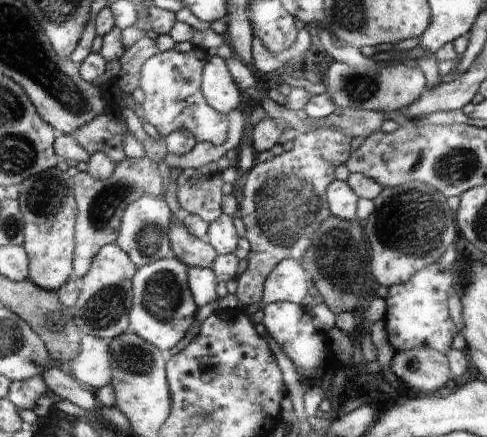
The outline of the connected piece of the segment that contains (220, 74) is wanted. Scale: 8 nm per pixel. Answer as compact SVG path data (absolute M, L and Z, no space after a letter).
M216 55L208 61L203 78L203 89L204 94L207 95L208 102L210 102L216 110L219 110L224 114L230 114L232 110L239 107L241 108L243 105L245 95L242 94L241 89L232 78L230 68L228 68L228 64L226 64L226 59L219 55Z

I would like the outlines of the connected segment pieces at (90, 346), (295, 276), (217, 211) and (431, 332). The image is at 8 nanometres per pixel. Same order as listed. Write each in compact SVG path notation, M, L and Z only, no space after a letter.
M83 334L84 354L72 364L75 377L84 385L108 386L114 376L114 360L110 340Z
M287 259L279 262L262 287L264 304L288 301L300 305L310 288L310 282L306 280L301 262Z
M217 161L206 165L204 168L183 170L177 182L179 184L177 194L179 202L188 212L202 216L210 224L224 214L222 198L224 198L224 184L226 182L224 182L222 170L220 170L220 164Z
M434 262L432 266L424 266L422 270L418 270L408 282L388 288L385 322L388 340L395 351L429 345L432 350L438 350L440 354L447 356L452 346L452 336L460 332L448 314L448 294L454 292L450 286L454 286L458 280L458 272L442 272L438 268L438 262Z

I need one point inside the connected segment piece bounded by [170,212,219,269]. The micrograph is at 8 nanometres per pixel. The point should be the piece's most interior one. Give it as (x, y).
(194, 251)

